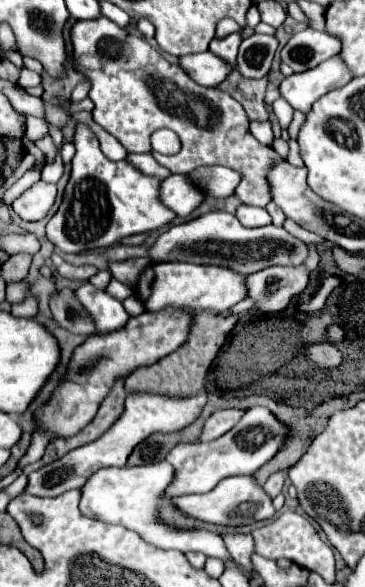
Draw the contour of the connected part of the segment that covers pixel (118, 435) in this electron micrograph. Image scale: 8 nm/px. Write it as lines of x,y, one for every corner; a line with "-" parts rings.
131,391
127,393
121,417
99,439
65,453
61,459
41,467
39,471
29,473
29,485
25,491
37,497
57,497
69,489
81,487
97,469
123,467
131,451
141,441
145,441
145,437
153,433
173,433
183,429
185,425
191,425
201,415
205,403
207,403
207,393
197,393
191,397
169,397
169,395

